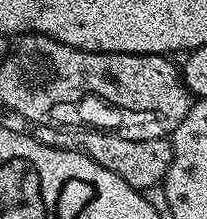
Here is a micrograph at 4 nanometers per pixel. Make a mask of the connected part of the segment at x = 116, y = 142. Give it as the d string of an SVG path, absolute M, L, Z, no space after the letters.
M37 125L33 128L34 138L40 141L40 145L48 145L65 151L75 151L86 155L96 165L108 169L108 173L116 173L128 185L132 185L137 191L146 192L149 187L157 187L163 182L172 165L173 142L169 138L164 139L127 139L121 133L115 133L110 129L97 127L49 127Z

